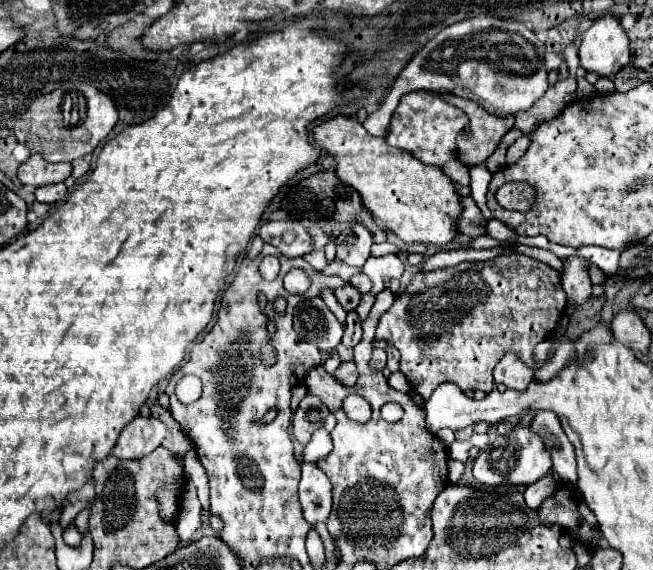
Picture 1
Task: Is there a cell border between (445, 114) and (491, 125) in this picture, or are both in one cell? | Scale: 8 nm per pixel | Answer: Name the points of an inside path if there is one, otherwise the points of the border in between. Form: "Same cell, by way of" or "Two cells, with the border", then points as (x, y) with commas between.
Two cells, with the border (437, 94), (447, 103), (450, 102), (466, 113), (469, 119), (468, 126)

